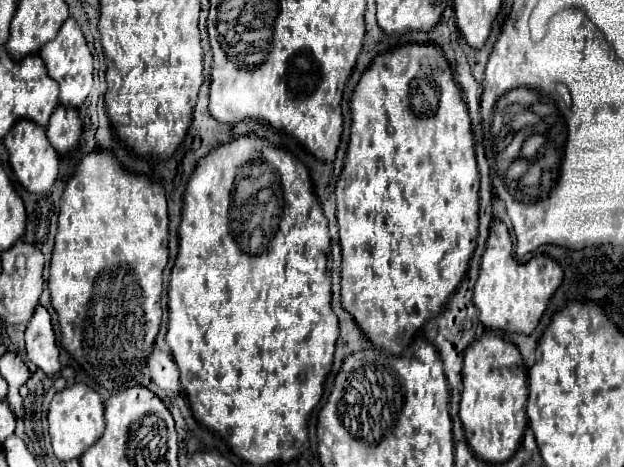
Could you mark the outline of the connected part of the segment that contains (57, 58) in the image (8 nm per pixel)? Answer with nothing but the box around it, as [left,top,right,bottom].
[40,17,92,109]

